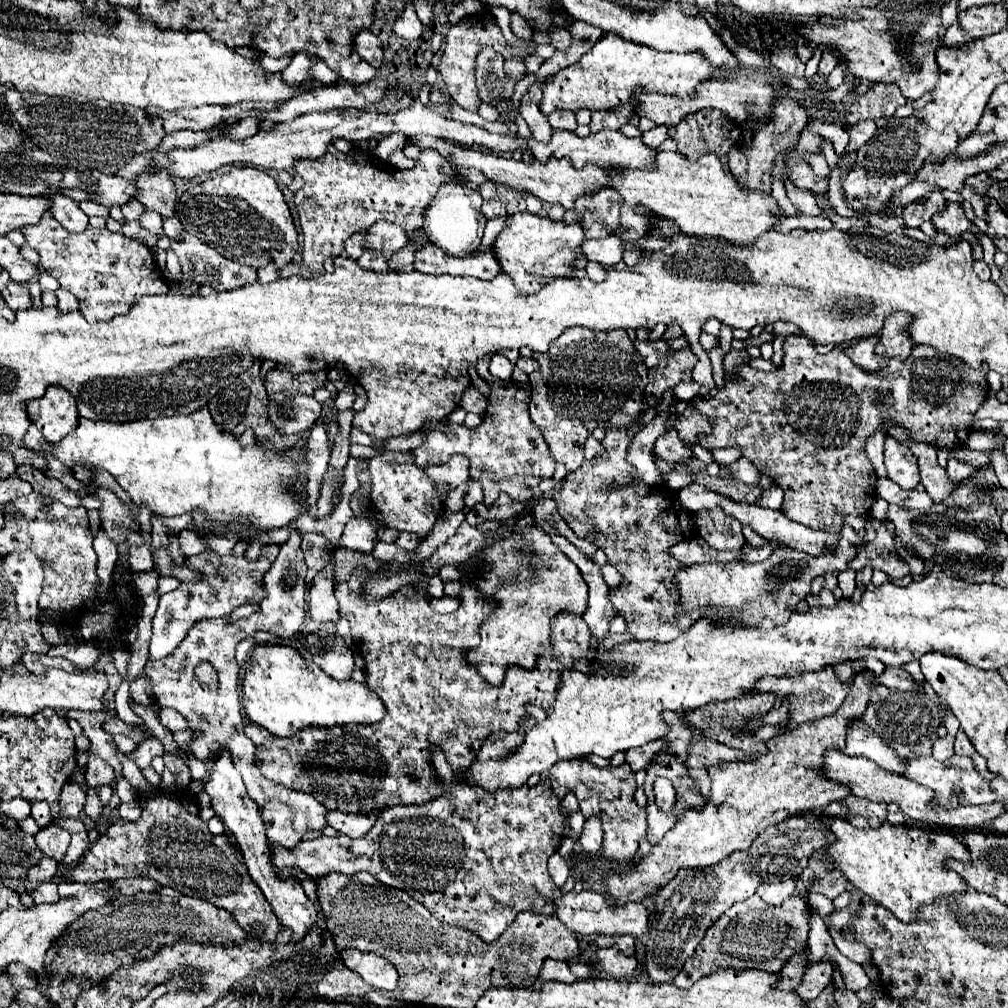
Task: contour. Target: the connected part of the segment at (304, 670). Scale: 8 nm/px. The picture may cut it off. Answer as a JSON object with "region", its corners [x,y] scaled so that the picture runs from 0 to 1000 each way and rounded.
{"region":[[[258,639],[250,645],[240,677],[242,704],[246,712],[272,730],[290,730],[304,720],[371,718],[383,708],[381,696],[363,681],[351,675],[335,677],[323,671],[310,655],[300,653],[292,643]]]}

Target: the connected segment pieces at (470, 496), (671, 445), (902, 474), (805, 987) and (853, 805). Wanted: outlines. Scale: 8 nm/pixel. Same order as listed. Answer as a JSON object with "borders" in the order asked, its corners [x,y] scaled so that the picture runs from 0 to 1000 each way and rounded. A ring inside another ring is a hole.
{"borders":[[[[465,474],[464,479],[466,485],[460,493],[461,501],[469,504],[470,501],[477,498],[480,494],[479,486],[476,478],[470,474]]],[[[671,427],[659,431],[659,433],[655,433],[655,437],[651,437],[649,448],[651,448],[651,452],[655,452],[657,456],[661,456],[665,460],[681,458],[687,452],[687,448],[679,442],[679,438],[675,438]]],[[[885,433],[877,438],[877,460],[881,464],[881,474],[895,486],[907,486],[913,480],[911,454],[903,446],[895,446],[895,440]]],[[[808,954],[802,964],[798,964],[798,972],[790,980],[790,986],[798,992],[804,994],[808,992],[825,972],[825,956],[821,954]]],[[[841,790],[835,794],[835,798],[841,802],[841,808],[837,810],[845,819],[849,821],[869,821],[879,813],[879,798],[855,794],[849,790]]]]}

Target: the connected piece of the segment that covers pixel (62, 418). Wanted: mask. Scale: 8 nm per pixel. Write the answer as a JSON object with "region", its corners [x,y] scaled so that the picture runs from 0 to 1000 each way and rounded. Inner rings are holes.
{"region":[[[50,383],[38,397],[28,399],[28,413],[32,421],[52,440],[60,438],[77,423],[77,405],[73,393],[60,383]]]}

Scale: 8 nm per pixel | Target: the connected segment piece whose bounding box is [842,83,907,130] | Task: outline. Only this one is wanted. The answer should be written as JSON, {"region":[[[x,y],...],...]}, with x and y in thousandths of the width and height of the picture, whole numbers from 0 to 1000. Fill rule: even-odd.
{"region":[[[870,82],[865,89],[860,90],[839,109],[839,120],[835,123],[837,129],[851,123],[851,119],[867,119],[885,117],[892,105],[899,103],[899,97],[886,82]]]}

